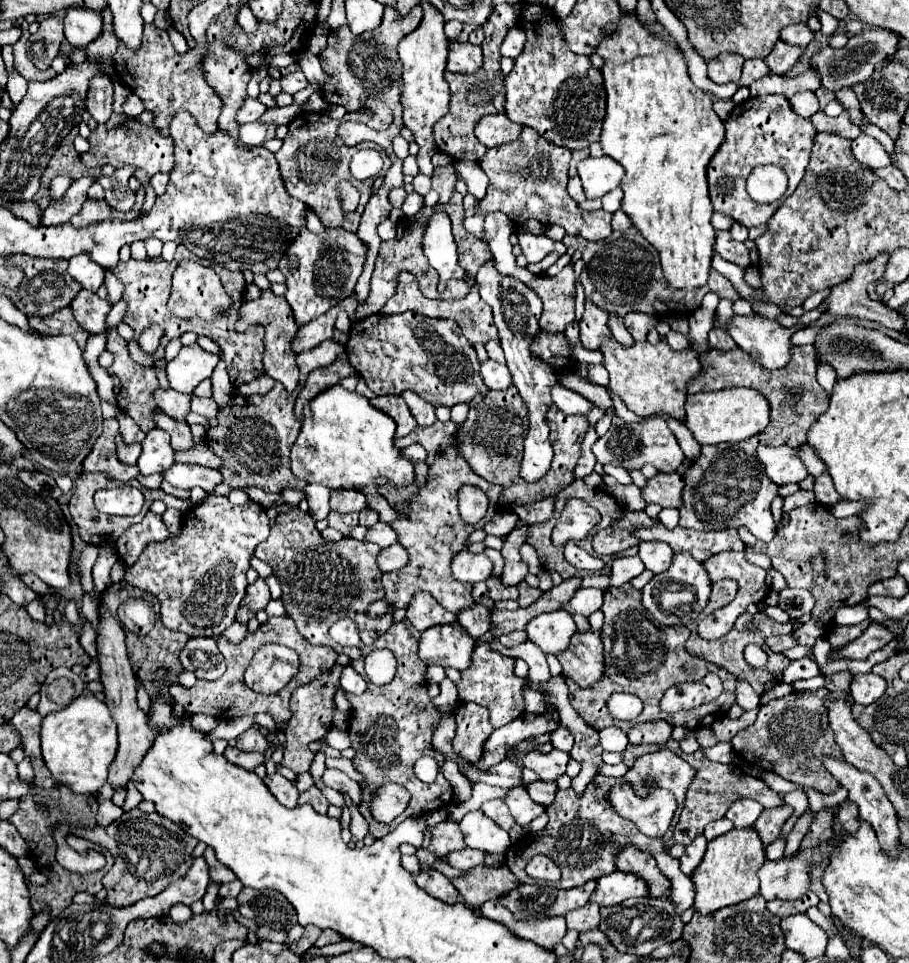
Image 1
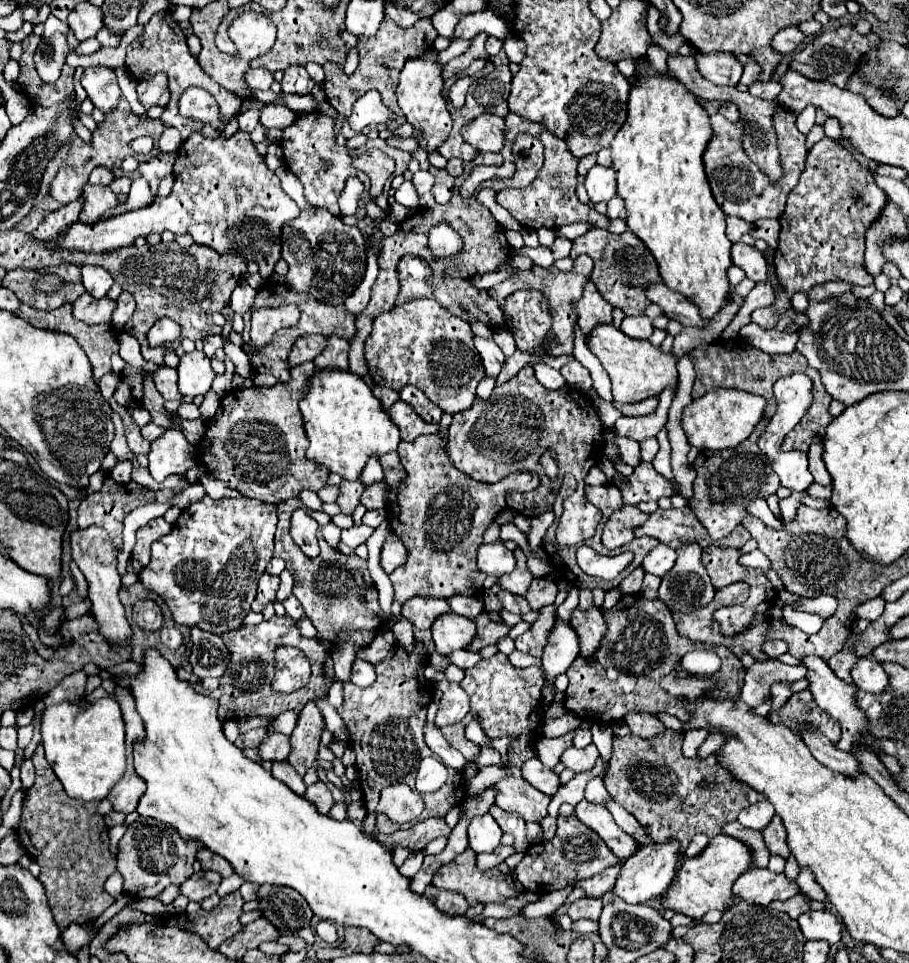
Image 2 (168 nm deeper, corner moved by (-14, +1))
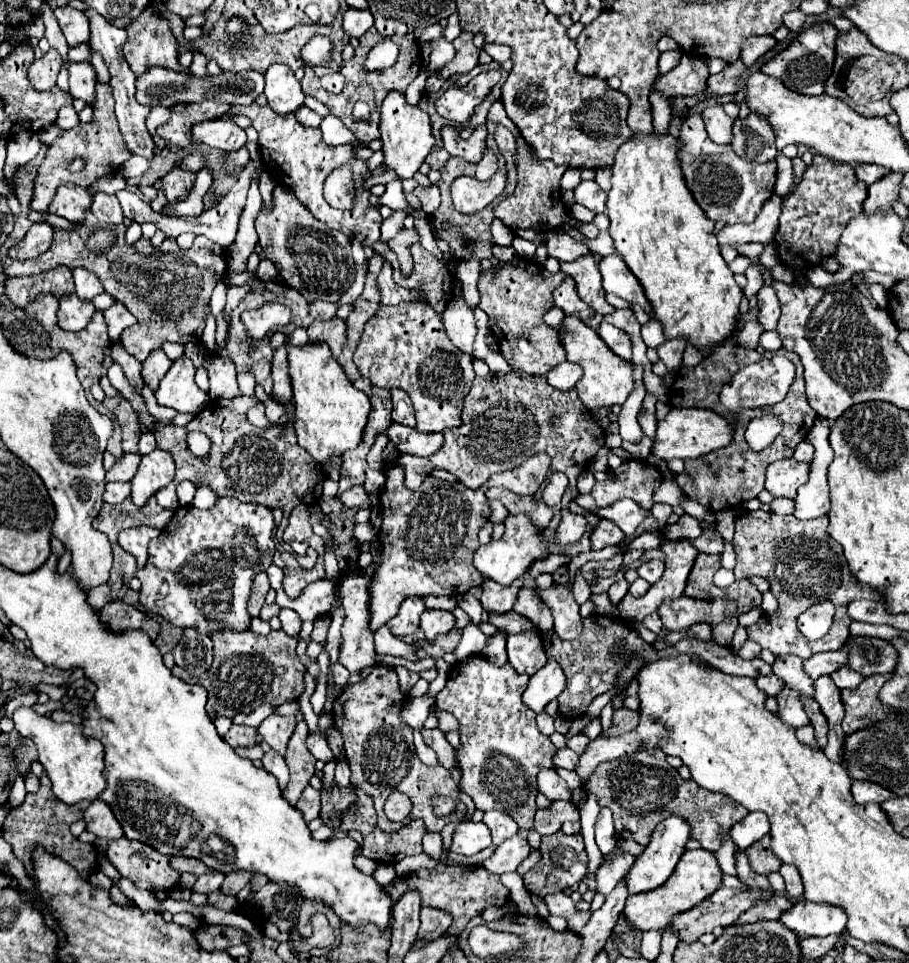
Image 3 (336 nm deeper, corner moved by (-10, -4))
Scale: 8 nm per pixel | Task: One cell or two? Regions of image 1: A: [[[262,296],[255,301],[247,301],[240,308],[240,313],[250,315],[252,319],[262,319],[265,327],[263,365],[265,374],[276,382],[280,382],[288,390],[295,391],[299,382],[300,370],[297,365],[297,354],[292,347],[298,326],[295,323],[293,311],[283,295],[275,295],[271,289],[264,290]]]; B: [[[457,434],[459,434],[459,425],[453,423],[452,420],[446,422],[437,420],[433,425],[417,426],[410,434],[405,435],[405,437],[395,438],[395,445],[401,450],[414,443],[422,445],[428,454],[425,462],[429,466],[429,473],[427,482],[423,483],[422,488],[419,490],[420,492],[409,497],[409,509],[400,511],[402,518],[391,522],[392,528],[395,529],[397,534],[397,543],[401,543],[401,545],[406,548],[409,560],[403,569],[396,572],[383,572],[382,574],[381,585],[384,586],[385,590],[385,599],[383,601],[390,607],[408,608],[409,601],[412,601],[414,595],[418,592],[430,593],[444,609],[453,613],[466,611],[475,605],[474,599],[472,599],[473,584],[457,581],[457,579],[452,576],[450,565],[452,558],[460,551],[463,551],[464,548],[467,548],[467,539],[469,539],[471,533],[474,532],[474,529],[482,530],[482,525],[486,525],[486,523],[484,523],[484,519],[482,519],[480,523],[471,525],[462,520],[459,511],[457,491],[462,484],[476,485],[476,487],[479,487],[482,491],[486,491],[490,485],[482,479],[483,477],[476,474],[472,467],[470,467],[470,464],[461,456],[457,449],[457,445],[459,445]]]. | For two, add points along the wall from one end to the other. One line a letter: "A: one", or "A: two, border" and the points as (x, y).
A: one
B: one

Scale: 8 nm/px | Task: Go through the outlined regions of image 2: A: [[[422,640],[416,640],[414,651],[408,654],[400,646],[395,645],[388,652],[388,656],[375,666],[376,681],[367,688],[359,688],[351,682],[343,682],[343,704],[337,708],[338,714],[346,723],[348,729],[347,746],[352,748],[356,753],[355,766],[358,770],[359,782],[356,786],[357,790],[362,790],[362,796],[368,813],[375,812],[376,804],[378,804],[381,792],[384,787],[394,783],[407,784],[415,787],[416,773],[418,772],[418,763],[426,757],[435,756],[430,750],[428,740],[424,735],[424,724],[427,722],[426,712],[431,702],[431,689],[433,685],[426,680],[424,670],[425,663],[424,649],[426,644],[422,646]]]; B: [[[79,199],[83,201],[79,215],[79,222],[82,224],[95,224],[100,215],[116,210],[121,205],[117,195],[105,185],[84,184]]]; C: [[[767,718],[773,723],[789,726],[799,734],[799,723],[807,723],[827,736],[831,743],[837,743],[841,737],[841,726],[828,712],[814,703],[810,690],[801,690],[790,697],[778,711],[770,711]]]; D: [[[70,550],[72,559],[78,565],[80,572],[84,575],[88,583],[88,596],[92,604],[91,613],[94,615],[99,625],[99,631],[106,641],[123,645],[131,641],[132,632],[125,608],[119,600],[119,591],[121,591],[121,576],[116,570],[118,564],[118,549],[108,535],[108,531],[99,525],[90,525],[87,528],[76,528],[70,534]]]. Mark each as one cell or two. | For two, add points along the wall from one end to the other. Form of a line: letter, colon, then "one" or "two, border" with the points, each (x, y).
A: one
B: one
C: one
D: one

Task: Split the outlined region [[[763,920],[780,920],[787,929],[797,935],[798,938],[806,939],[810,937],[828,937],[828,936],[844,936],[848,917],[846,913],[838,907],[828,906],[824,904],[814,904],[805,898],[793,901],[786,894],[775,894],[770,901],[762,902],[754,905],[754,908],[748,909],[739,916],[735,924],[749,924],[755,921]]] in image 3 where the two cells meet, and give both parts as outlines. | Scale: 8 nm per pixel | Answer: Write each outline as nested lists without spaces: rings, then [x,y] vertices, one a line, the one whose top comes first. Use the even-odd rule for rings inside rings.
[[[775,894],[770,901],[762,902],[754,905],[754,908],[748,909],[739,916],[735,924],[749,924],[755,921],[763,920],[779,920],[784,913],[793,909],[795,901],[788,898],[786,894]]]
[[[805,898],[779,919],[798,938],[844,936],[848,917],[838,907],[814,904]]]

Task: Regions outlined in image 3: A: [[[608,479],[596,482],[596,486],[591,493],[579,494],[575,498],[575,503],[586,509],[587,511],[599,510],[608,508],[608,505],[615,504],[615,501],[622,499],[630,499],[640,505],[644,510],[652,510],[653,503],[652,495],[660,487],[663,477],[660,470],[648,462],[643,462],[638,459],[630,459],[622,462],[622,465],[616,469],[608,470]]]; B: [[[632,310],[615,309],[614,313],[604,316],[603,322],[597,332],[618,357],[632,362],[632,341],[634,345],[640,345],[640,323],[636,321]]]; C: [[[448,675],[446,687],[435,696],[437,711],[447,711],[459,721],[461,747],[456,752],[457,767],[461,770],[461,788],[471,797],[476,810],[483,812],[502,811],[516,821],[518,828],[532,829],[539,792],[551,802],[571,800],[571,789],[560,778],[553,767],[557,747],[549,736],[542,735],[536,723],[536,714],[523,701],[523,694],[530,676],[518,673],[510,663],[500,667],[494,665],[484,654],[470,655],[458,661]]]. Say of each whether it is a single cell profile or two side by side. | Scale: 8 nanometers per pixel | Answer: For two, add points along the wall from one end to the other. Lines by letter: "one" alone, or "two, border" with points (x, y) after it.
A: one
B: two, border (603, 322), (609, 322), (622, 328), (632, 340)
C: two, border (553, 767), (543, 768), (536, 775), (536, 788), (539, 791)

